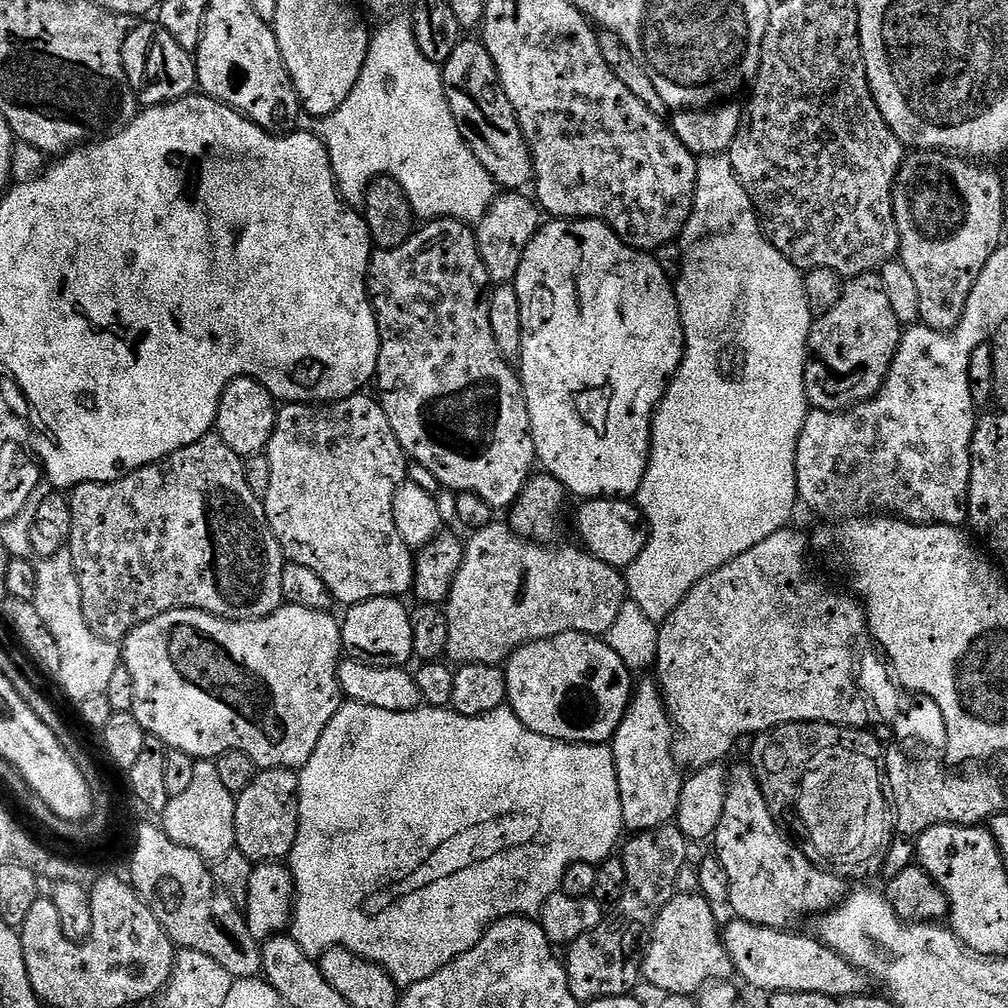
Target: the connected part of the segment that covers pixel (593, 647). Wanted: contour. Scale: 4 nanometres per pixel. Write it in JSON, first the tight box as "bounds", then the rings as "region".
{"bounds":[503,632,634,744],"region":[[[567,632],[523,644],[508,657],[503,674],[508,691],[506,704],[512,713],[530,730],[568,744],[608,744],[632,702],[634,691],[634,673],[610,650],[607,639],[581,632]]]}

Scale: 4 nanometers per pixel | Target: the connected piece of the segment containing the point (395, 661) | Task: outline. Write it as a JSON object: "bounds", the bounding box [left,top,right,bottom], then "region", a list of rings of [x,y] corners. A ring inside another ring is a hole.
{"bounds":[340,596,414,668],"region":[[[387,596],[351,605],[342,616],[340,633],[347,659],[357,660],[367,667],[403,668],[414,660],[414,630],[412,613],[404,609],[405,601]]]}

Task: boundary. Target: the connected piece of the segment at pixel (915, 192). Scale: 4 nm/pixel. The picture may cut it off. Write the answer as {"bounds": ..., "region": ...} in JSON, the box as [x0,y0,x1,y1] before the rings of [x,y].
{"bounds":[892,150,1004,332],"region":[[[916,150],[905,159],[900,173],[896,175],[892,205],[900,235],[898,260],[914,277],[918,289],[919,323],[939,332],[948,332],[958,326],[966,310],[966,298],[970,298],[970,290],[974,290],[974,282],[978,282],[982,266],[990,262],[990,254],[1002,247],[1004,184],[999,174],[988,168],[991,167],[939,150]]]}

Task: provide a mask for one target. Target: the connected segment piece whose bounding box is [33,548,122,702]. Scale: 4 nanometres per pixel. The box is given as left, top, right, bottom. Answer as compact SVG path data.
M65 548L53 557L37 559L37 596L33 601L38 614L46 621L46 627L54 633L58 651L62 654L62 666L58 683L75 702L96 700L112 684L116 671L122 668L122 652L113 641L98 638L82 614L82 590L78 586L76 567L71 549Z

